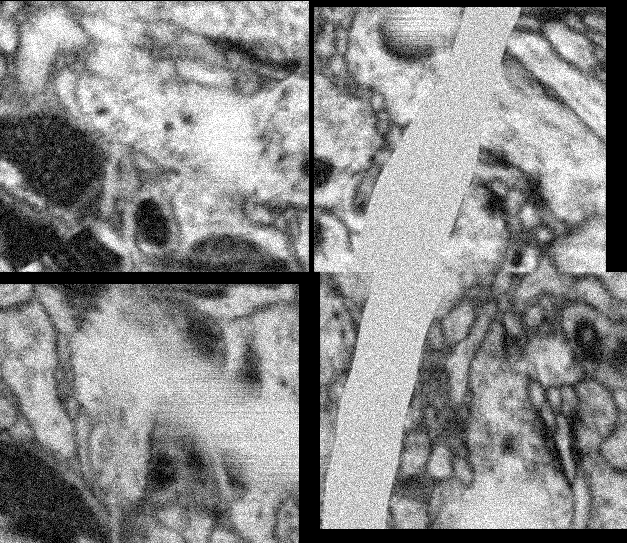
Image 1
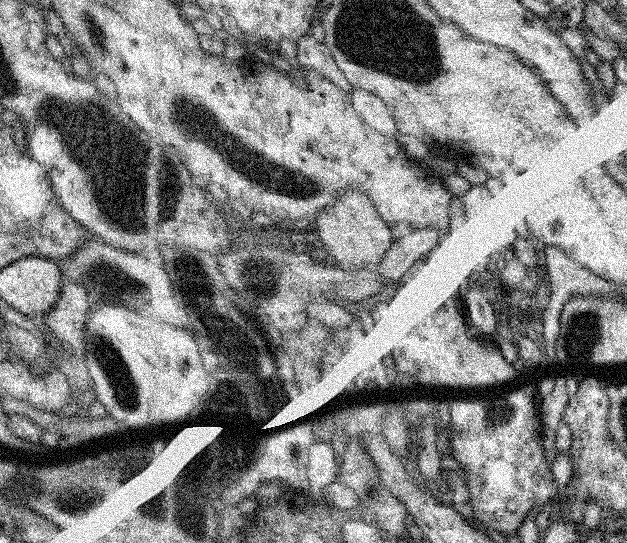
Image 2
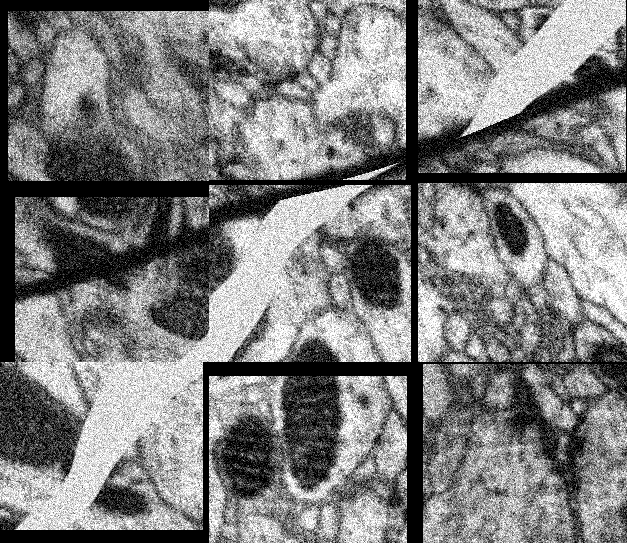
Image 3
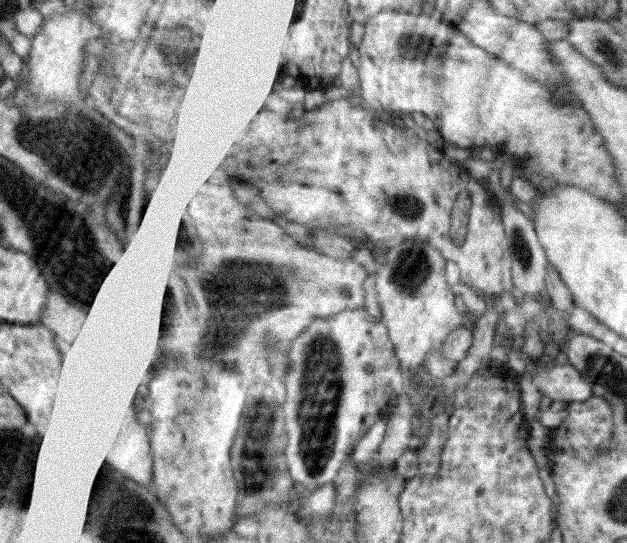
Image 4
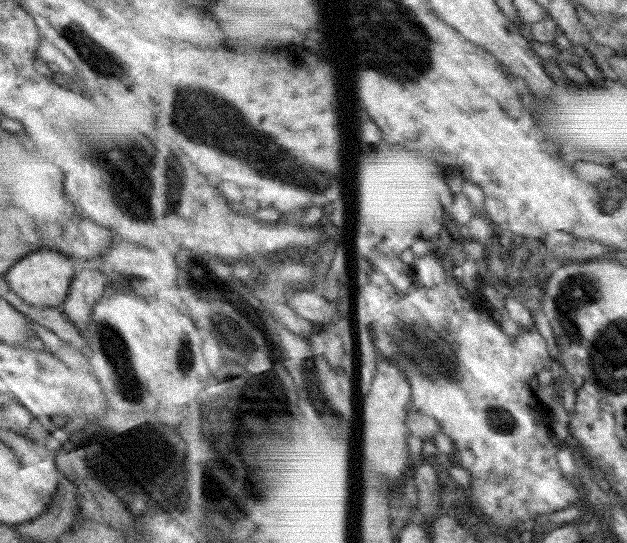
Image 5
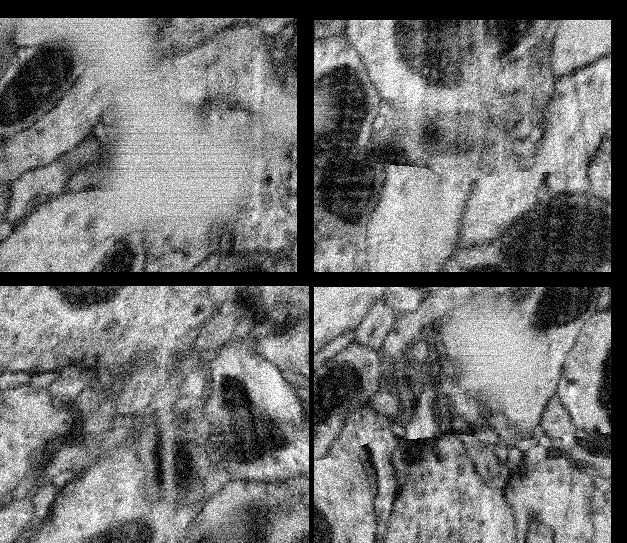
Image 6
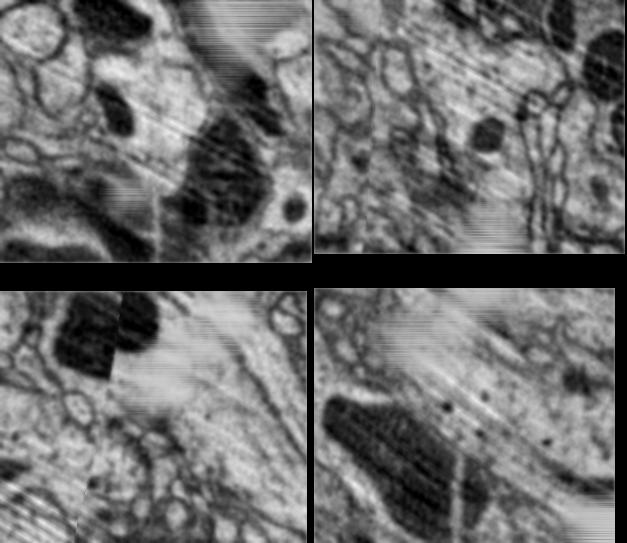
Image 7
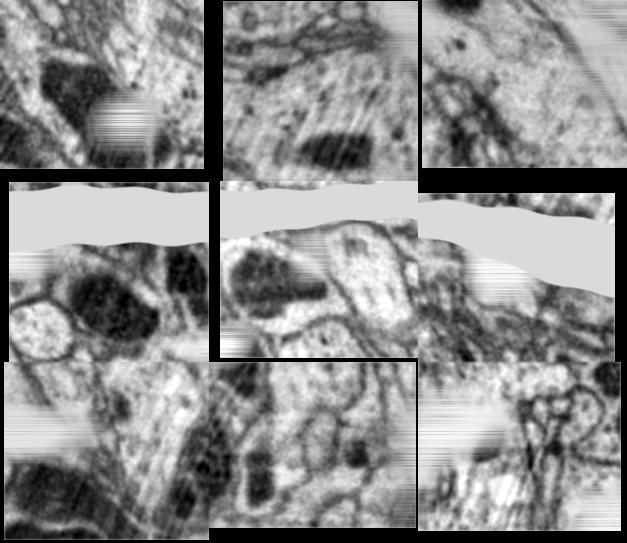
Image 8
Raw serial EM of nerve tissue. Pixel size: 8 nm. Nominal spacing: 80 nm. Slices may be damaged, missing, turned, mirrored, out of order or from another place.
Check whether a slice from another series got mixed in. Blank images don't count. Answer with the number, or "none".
none

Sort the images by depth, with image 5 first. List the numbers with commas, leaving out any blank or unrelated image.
5, 2, 7, 8, 1, 4, 3, 6

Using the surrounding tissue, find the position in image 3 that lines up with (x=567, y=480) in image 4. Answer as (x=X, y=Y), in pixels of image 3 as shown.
(x=590, y=485)

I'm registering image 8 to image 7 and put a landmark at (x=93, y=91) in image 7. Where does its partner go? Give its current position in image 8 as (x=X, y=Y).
(x=99, y=384)

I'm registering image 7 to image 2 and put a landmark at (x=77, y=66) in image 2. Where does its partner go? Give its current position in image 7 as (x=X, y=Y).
(x=376, y=376)

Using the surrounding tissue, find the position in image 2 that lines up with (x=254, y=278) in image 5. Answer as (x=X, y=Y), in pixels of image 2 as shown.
(x=254, y=283)

